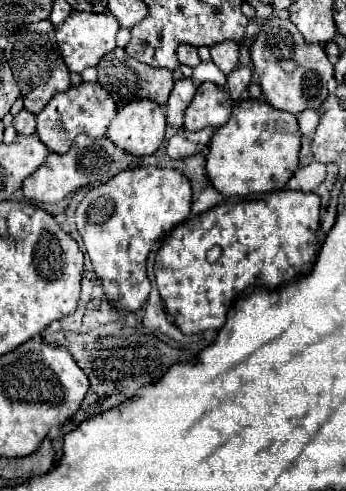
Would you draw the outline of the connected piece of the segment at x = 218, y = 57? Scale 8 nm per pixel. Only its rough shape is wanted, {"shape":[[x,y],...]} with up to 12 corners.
{"shape":[[223,41],[211,47],[213,63],[227,75],[239,63],[239,45]]}

